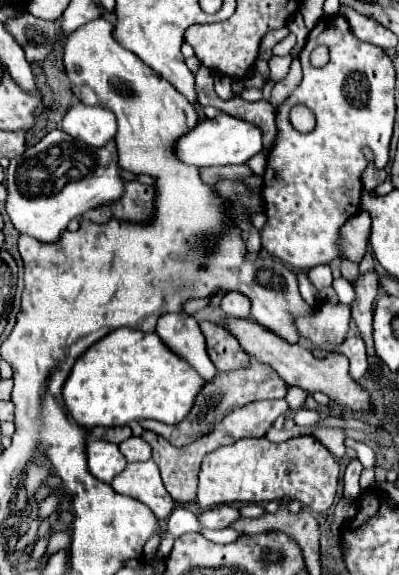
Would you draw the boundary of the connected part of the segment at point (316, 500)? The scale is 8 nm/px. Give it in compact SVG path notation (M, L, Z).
M299 436L281 444L267 438L243 438L205 456L199 474L197 504L201 508L231 502L265 504L289 496L315 512L327 512L335 500L337 480L339 464L315 436Z

